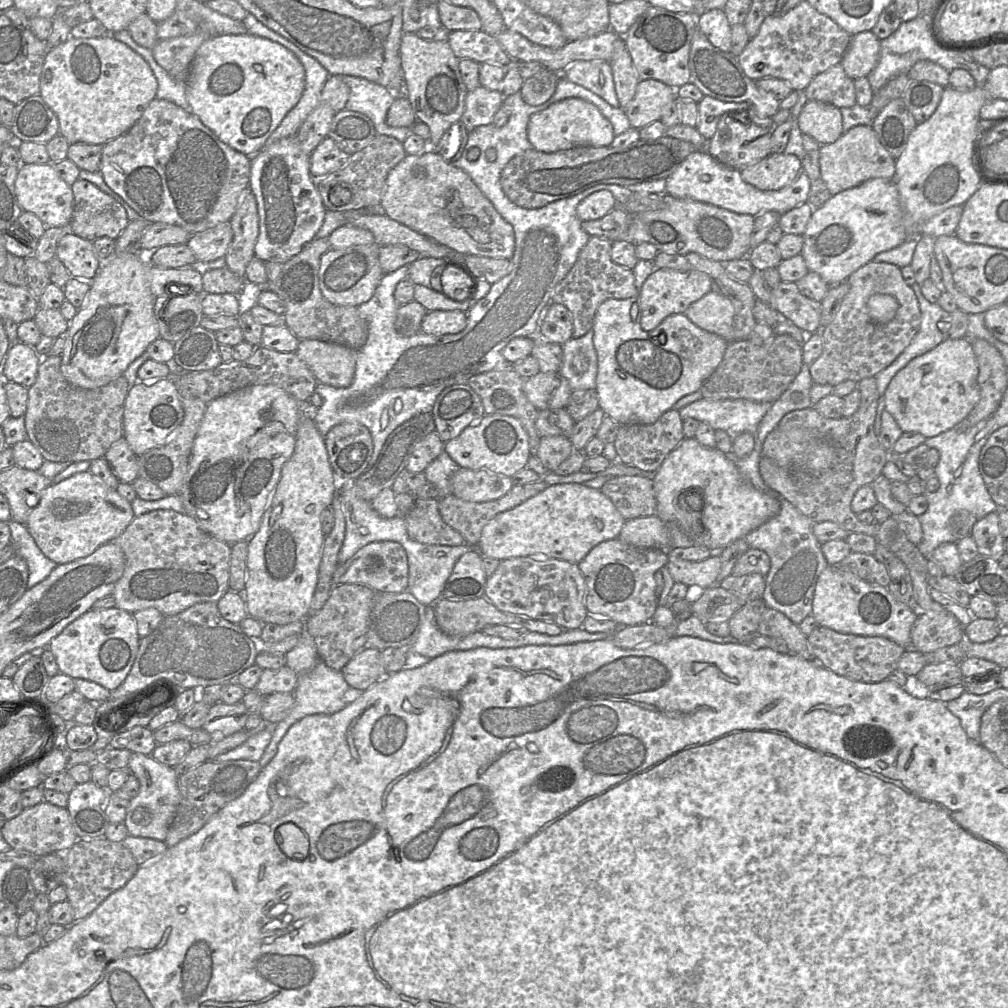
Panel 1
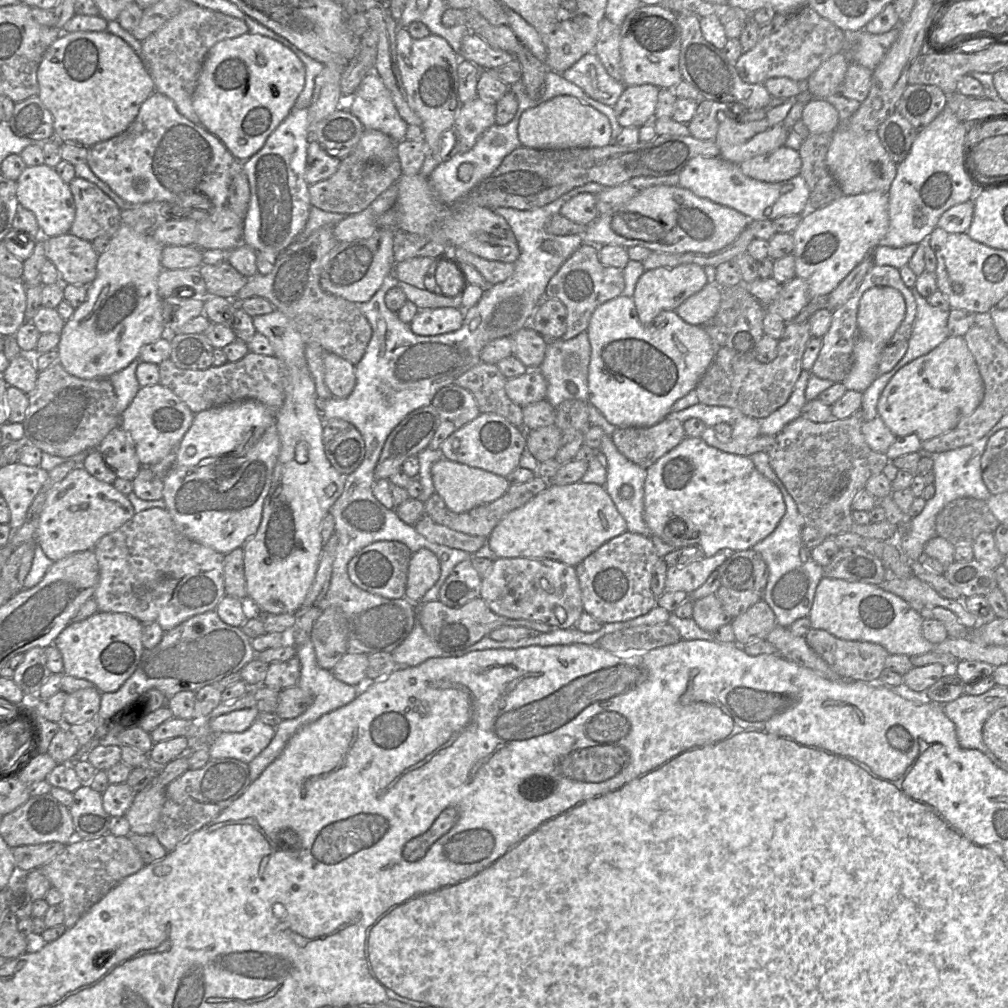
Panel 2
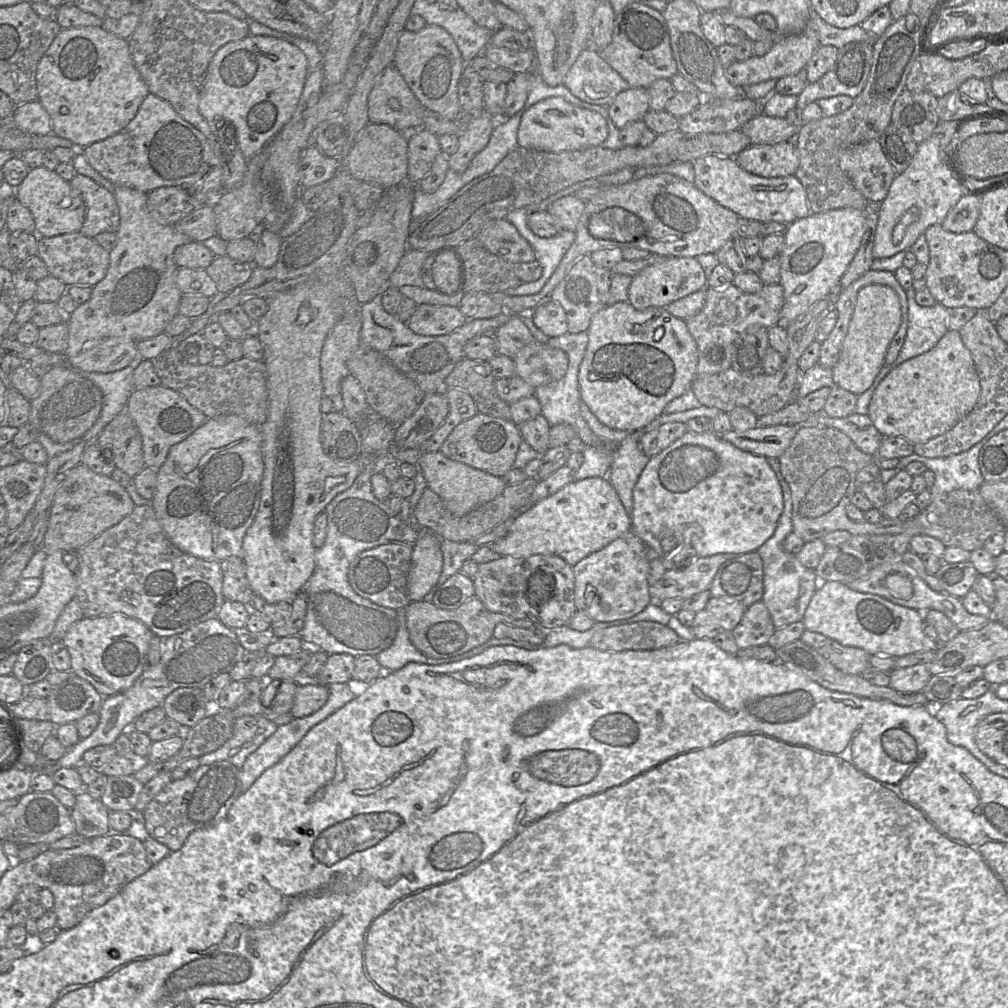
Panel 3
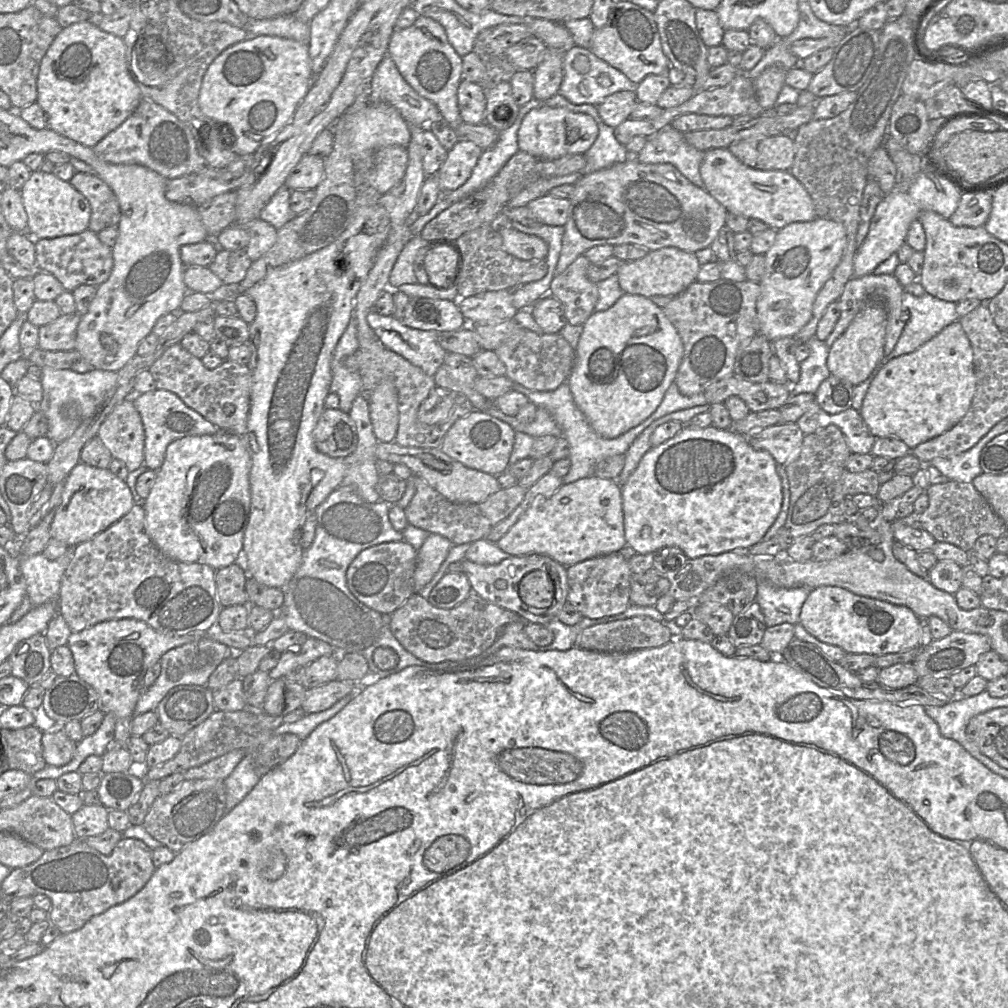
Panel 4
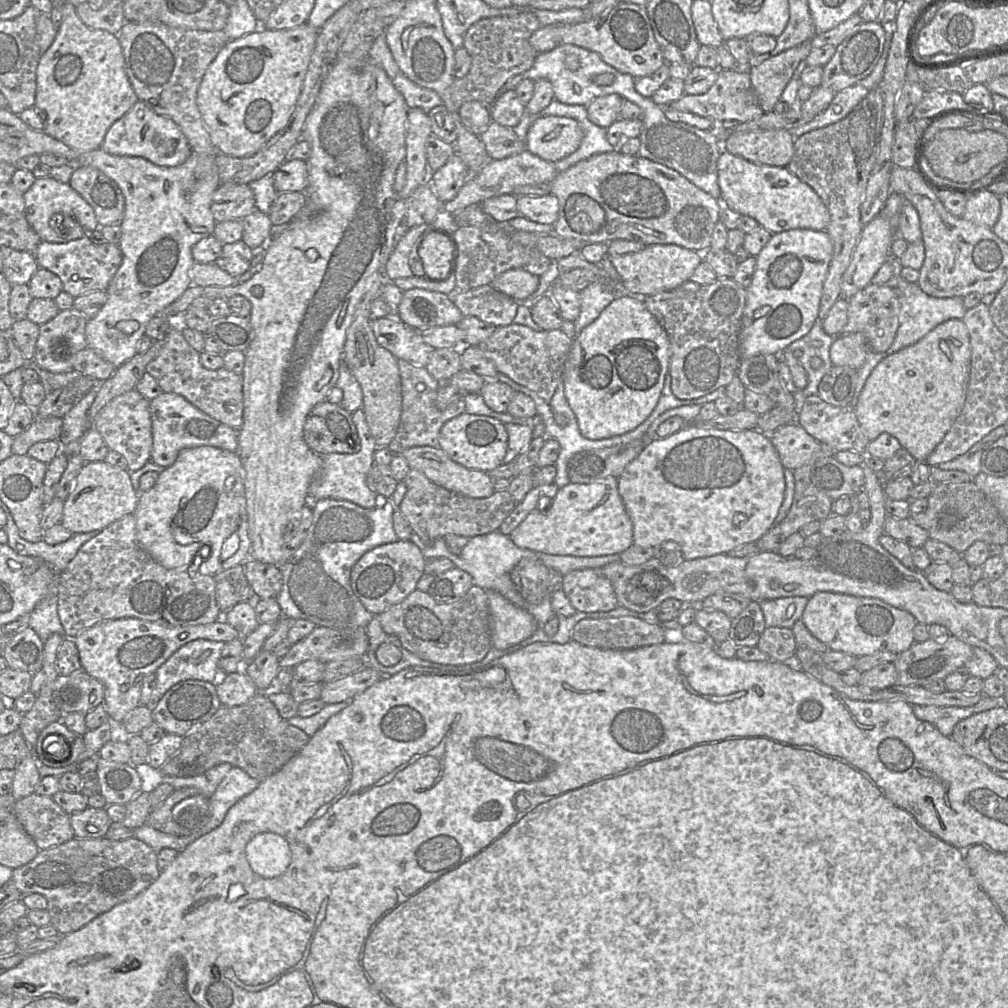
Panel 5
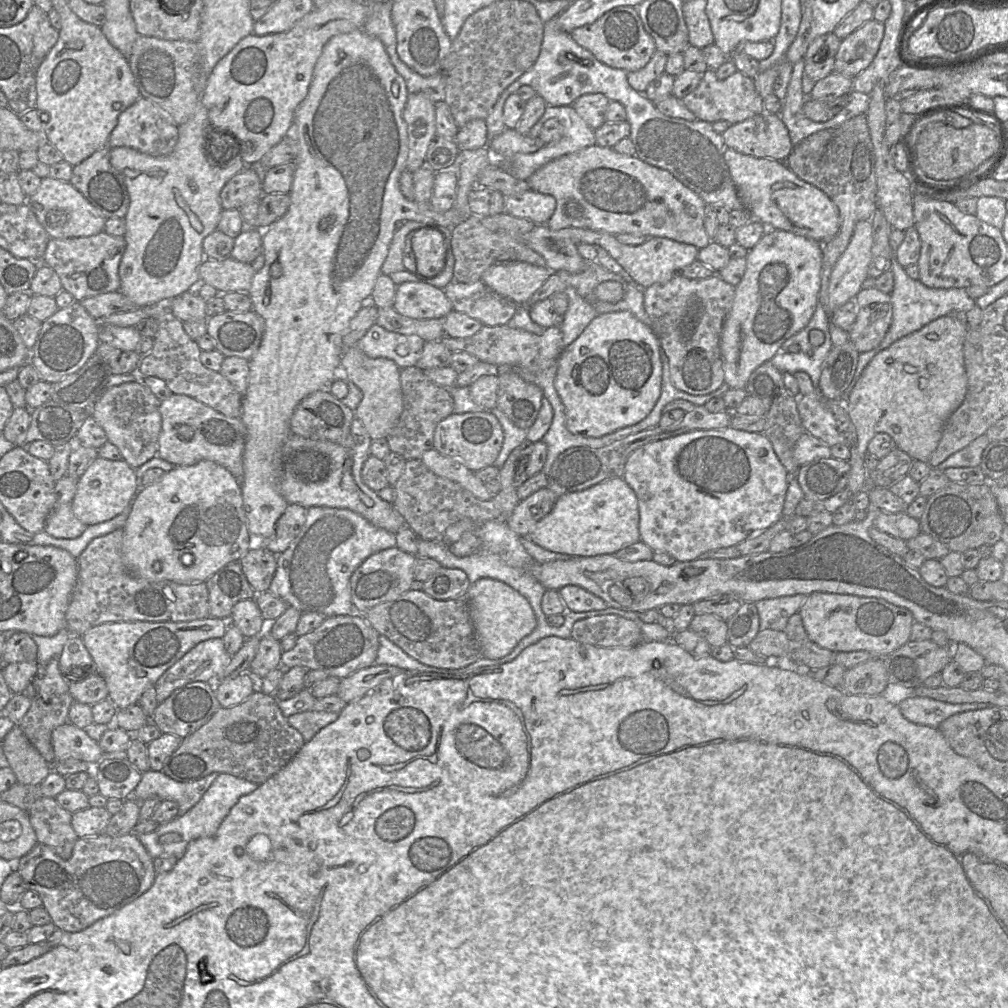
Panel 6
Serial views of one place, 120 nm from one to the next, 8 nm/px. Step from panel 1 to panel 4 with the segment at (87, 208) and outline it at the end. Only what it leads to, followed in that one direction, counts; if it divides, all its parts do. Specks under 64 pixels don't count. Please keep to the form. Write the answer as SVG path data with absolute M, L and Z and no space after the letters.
M75 172L70 184L90 203L88 230L95 233L118 226L121 218L119 201L113 190L97 175Z

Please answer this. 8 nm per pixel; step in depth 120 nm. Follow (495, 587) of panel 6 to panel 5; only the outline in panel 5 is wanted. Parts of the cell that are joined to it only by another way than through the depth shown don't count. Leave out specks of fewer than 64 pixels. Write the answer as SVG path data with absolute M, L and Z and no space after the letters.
M487 591L487 598L492 647L507 649L535 633L537 623L530 613L515 606L498 592Z

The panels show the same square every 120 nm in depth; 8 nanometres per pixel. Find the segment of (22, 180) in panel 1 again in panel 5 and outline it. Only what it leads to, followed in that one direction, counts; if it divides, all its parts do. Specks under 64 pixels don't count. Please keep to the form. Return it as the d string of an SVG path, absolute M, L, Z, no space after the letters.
M52 177L36 178L24 193L25 217L41 241L67 243L97 231L100 226L94 209L68 183Z

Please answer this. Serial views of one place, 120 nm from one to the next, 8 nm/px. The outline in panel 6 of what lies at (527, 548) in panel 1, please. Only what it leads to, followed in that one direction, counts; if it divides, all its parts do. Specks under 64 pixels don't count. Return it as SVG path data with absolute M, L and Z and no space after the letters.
M623 478L608 479L588 489L564 494L527 537L555 553L580 557L614 555L640 541L636 494Z

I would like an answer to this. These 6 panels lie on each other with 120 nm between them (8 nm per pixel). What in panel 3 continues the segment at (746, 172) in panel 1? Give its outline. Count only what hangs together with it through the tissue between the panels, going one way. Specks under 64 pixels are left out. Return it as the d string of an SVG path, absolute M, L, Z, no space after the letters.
M788 141L775 144L750 145L735 156L747 172L772 178L795 175L799 167L797 147Z

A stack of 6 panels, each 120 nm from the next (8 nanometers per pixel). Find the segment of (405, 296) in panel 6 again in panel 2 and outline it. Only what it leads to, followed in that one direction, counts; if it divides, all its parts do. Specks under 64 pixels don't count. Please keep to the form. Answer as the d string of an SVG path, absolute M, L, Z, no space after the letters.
M443 307L420 310L410 323L420 336L435 336L459 330L464 322L464 309Z

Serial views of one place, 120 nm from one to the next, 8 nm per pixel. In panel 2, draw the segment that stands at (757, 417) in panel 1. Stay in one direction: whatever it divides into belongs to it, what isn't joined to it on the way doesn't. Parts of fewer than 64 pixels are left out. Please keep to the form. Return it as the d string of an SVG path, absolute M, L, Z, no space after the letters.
M702 403L690 406L686 409L673 412L671 411L665 418L673 418L684 423L690 418L701 419L707 427L714 427L716 424L725 422L733 426L734 422L744 416L735 408L725 406L711 406Z

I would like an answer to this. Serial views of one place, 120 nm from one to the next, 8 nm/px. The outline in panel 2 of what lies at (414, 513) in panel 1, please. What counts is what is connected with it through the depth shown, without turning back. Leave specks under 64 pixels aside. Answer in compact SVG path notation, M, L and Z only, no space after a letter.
M423 515L414 525L415 530L430 542L454 549L467 551L474 555L480 548L487 545L487 538L471 536L437 524L429 516Z

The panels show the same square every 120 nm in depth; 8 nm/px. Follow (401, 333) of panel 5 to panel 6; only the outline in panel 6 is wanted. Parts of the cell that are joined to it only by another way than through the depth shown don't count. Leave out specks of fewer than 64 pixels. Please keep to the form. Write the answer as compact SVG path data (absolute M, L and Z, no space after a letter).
M374 324L356 344L369 358L388 358L400 369L416 366L425 341L417 335L404 335Z

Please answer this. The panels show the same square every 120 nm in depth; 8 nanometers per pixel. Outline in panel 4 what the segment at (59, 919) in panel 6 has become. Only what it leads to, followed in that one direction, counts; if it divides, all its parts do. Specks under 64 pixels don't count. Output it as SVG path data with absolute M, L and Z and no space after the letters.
M123 837L112 852L105 855L80 839L75 839L67 846L44 851L37 861L25 867L13 869L1 884L1 898L13 900L25 896L33 897L37 894L46 895L52 903L48 912L49 922L57 927L61 934L66 934L80 929L93 916L101 914L139 892L156 869L152 861L152 851L140 839Z

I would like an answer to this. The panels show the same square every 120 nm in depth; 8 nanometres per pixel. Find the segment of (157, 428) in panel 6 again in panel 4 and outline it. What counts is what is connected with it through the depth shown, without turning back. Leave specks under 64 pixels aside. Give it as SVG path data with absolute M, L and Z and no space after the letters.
M132 397L114 407L97 437L113 459L122 461L129 472L144 465L145 430Z

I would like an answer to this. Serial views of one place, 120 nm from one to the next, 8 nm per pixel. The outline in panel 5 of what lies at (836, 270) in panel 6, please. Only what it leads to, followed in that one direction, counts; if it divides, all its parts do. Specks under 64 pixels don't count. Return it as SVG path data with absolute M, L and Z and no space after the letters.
M877 215L863 227L841 280L842 297L849 299L872 282L879 268L891 255L895 237L895 230L890 222L881 215Z

